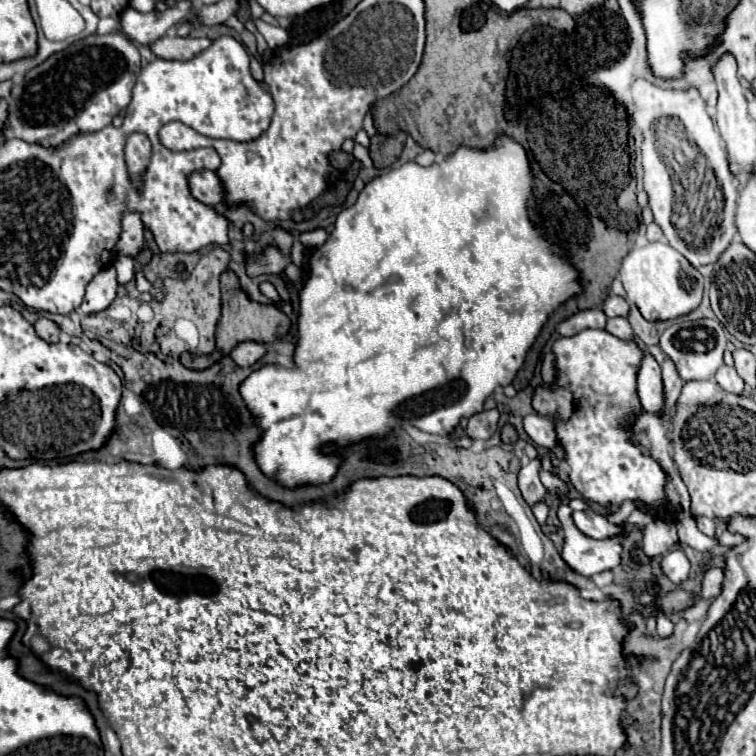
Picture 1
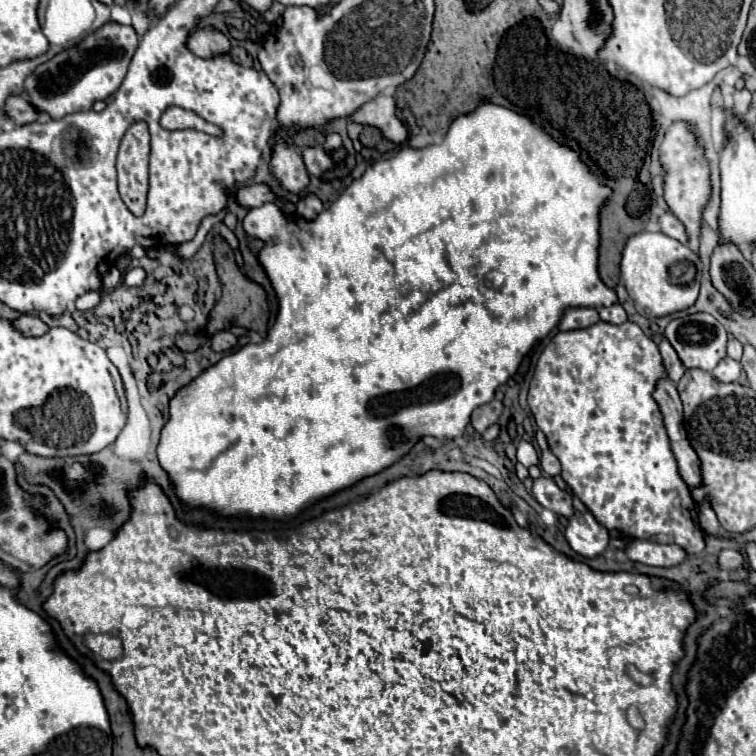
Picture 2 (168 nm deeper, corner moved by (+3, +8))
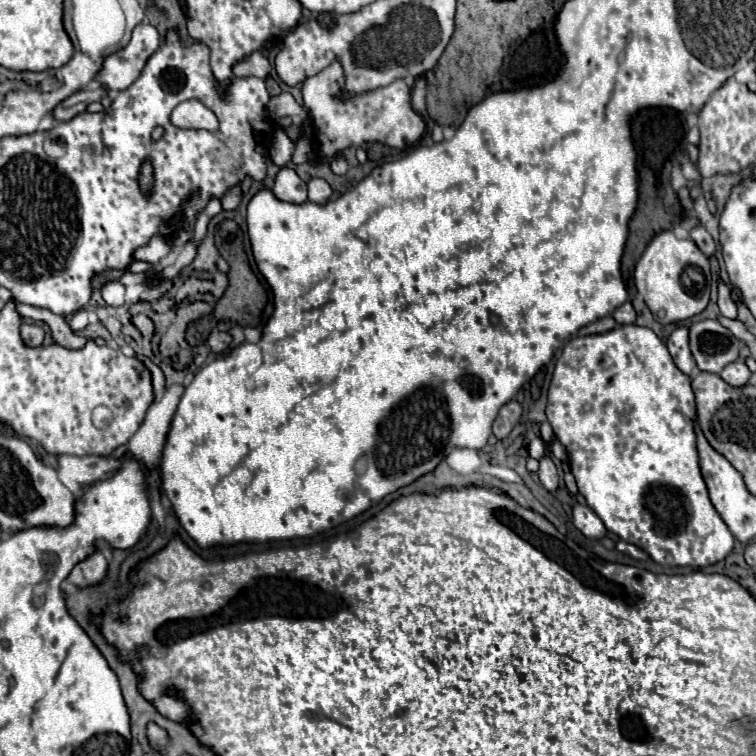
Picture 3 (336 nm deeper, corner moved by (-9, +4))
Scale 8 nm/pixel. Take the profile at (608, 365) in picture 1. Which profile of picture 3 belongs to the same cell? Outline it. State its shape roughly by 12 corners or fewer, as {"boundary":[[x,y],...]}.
{"boundary":[[650,328],[564,346],[546,416],[586,504],[662,566],[734,536],[692,378]]}

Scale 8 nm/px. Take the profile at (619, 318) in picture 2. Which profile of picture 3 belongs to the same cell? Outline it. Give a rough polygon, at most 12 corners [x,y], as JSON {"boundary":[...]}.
{"boundary":[[624,302],[612,316],[618,324],[634,324],[632,302]]}

